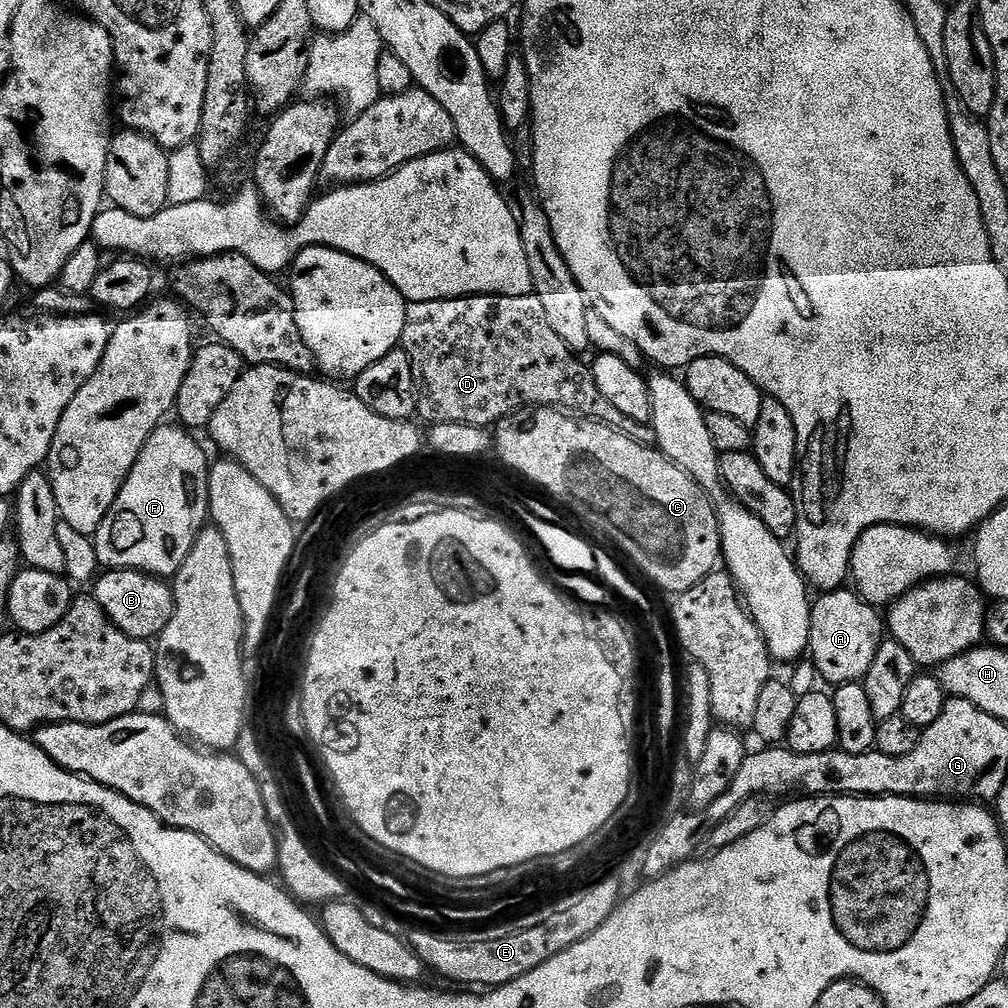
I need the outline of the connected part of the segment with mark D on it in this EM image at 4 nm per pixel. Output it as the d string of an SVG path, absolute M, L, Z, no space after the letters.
M535 294L460 296L456 300L409 303L400 344L410 358L416 391L420 393L416 398L416 410L419 419L425 420L425 425L465 424L487 429L525 406L551 406L610 426L618 430L618 434L626 434L626 438L639 444L656 444L656 433L648 424L626 418L626 414L619 412L608 399L602 398L602 390L598 390L598 382L594 382L591 367L583 364L580 361L583 359L571 352L558 334L554 334L546 318L546 310Z

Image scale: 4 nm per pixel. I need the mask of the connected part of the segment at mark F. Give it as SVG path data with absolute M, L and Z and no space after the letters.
M168 423L152 431L114 506L98 526L94 537L96 553L105 569L129 568L161 578L175 577L198 534L209 523L210 459L191 431Z

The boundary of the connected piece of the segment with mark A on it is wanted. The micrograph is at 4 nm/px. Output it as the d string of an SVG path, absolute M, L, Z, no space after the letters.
M837 590L826 592L811 601L812 617L810 618L810 638L808 646L810 649L811 663L816 665L817 673L824 676L832 683L832 686L841 684L855 684L863 681L864 676L870 670L870 662L874 662L874 654L878 654L878 646L886 632L886 624L873 605L868 604L857 595L855 591Z

